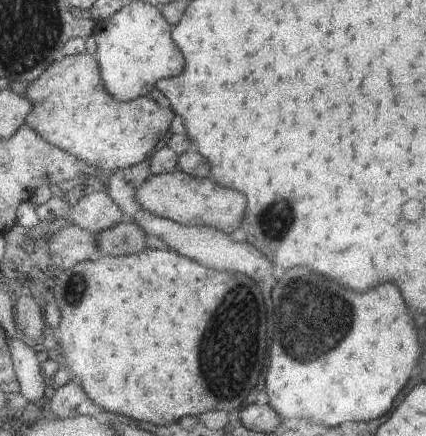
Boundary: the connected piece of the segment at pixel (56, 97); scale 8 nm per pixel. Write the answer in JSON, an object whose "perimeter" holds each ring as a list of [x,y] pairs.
{"perimeter":[[[84,53],[83,55],[74,55],[74,56],[64,56],[62,60],[52,63],[48,67],[46,73],[43,74],[39,80],[33,84],[27,85],[26,96],[31,103],[33,103],[33,111],[27,116],[26,124],[41,134],[43,139],[48,140],[49,143],[56,145],[63,149],[63,151],[68,151],[71,155],[78,157],[81,161],[81,164],[85,167],[88,167],[91,171],[96,172],[99,169],[107,169],[113,172],[117,170],[123,170],[129,167],[134,167],[139,163],[142,163],[145,159],[148,159],[149,153],[159,145],[159,141],[165,137],[165,133],[169,131],[171,127],[171,121],[175,119],[175,113],[171,109],[162,106],[156,100],[153,100],[151,97],[146,96],[143,98],[138,98],[137,100],[130,100],[129,102],[121,102],[117,100],[115,96],[112,95],[108,89],[105,89],[104,81],[101,79],[101,69],[99,69],[99,63],[97,63],[97,58],[95,54]]]}

